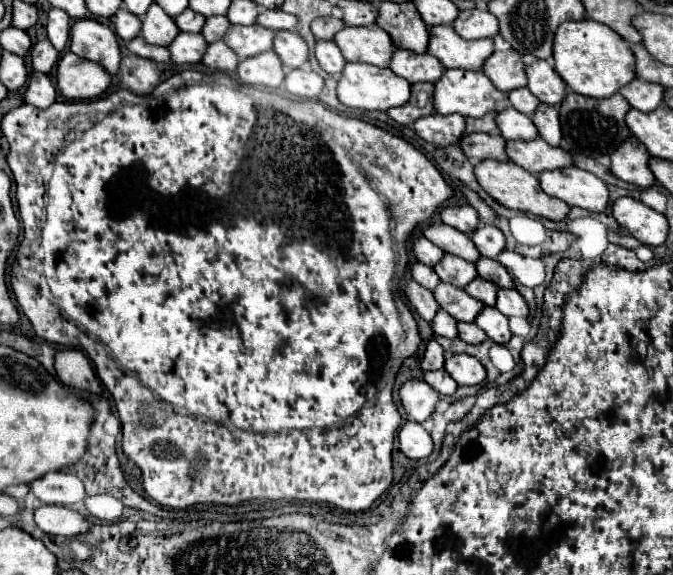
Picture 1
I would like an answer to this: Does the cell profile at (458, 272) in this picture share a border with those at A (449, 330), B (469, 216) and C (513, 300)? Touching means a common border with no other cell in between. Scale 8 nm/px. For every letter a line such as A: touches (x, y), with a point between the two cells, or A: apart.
A: apart
B: apart
C: apart

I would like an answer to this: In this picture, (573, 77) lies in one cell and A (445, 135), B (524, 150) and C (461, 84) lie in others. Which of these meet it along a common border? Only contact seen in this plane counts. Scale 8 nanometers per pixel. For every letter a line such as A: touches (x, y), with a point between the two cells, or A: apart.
A: apart
B: apart
C: apart

